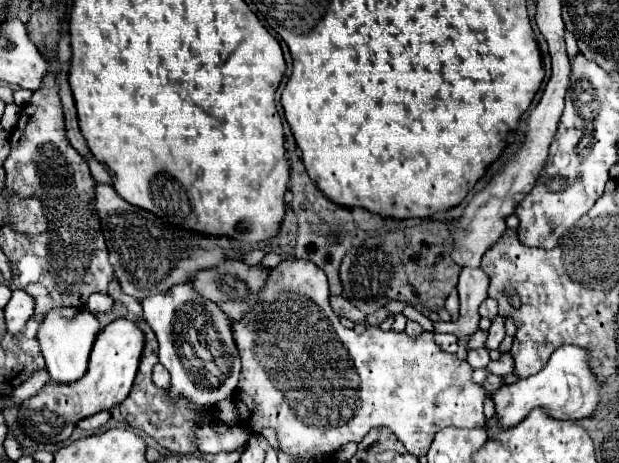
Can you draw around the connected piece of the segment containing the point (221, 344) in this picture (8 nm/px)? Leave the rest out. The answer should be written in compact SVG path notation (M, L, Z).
M189 282L147 296L141 300L141 306L143 318L159 340L159 362L171 374L169 394L173 398L187 398L197 406L213 406L235 392L241 358L233 338L231 318L219 306L211 302L207 306L205 298Z

